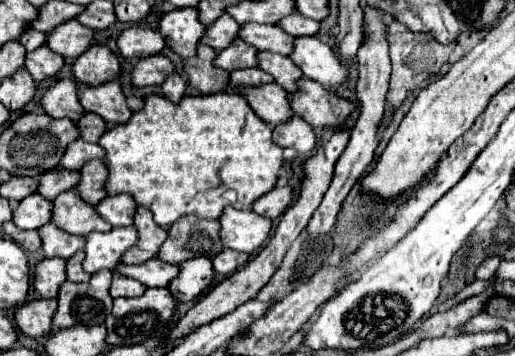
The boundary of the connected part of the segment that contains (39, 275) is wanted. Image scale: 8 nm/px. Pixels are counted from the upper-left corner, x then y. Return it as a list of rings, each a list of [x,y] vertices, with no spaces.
[[[45,258],[35,266],[33,288],[43,298],[55,298],[59,284],[65,282],[65,260]]]

